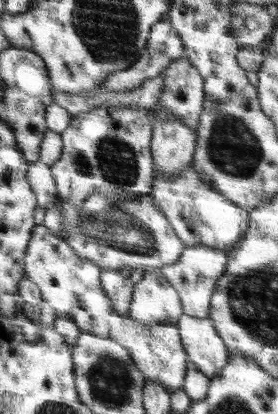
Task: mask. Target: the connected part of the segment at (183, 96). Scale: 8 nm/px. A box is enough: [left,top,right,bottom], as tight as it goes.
[157,57,206,132]

